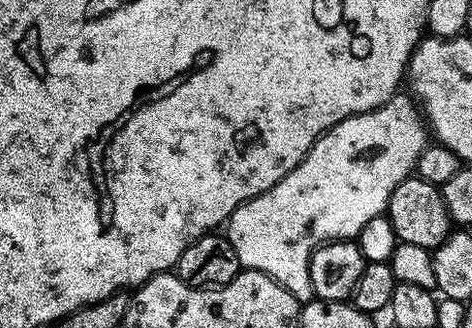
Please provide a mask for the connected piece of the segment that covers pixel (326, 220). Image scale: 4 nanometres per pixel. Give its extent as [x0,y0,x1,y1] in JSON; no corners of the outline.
[224,92,428,304]

